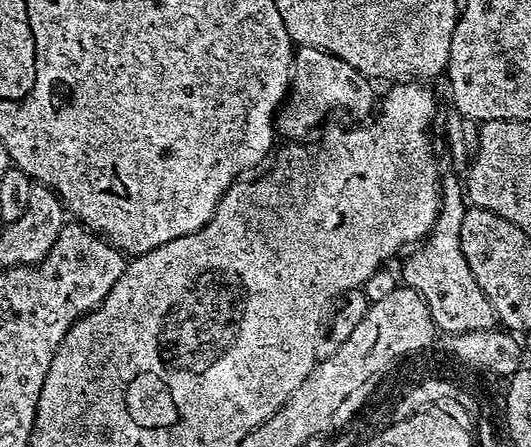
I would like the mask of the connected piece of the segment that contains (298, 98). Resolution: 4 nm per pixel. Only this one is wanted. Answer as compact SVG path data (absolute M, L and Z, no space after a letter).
M297 45L294 50L294 65L290 71L290 91L286 93L286 99L274 117L277 135L286 142L306 142L313 137L310 135L314 131L315 135L331 119L329 116L333 112L347 112L350 116L358 116L354 118L369 117L376 108L373 86L375 87L371 77L348 66L344 58L336 58L336 54L328 54L312 46Z

